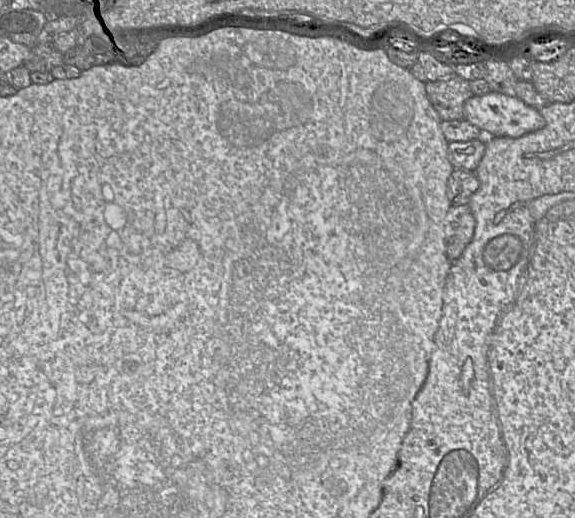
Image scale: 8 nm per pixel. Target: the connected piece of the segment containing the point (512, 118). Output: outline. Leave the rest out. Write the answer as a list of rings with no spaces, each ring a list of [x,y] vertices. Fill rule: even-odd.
[[[493,91],[481,96],[472,96],[466,100],[463,116],[481,131],[489,132],[494,137],[518,138],[545,125],[545,120],[538,109],[527,105],[516,96]]]

